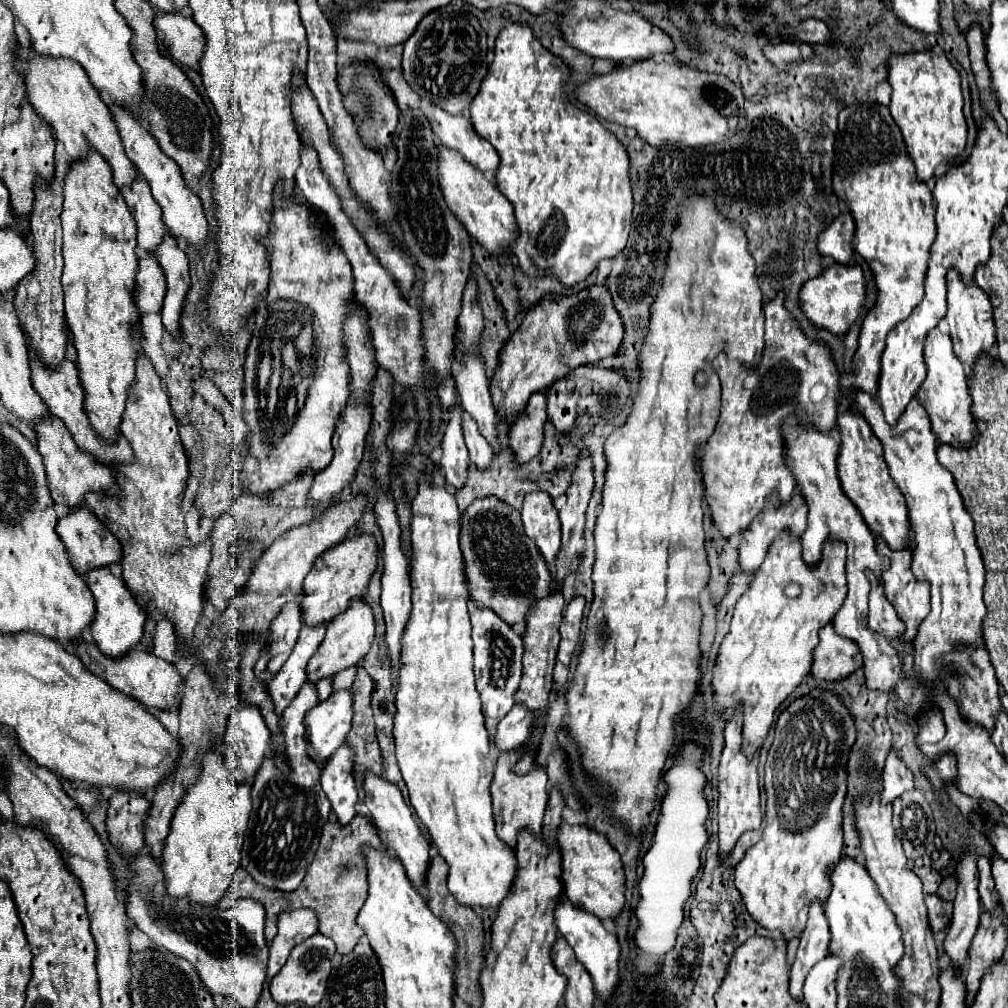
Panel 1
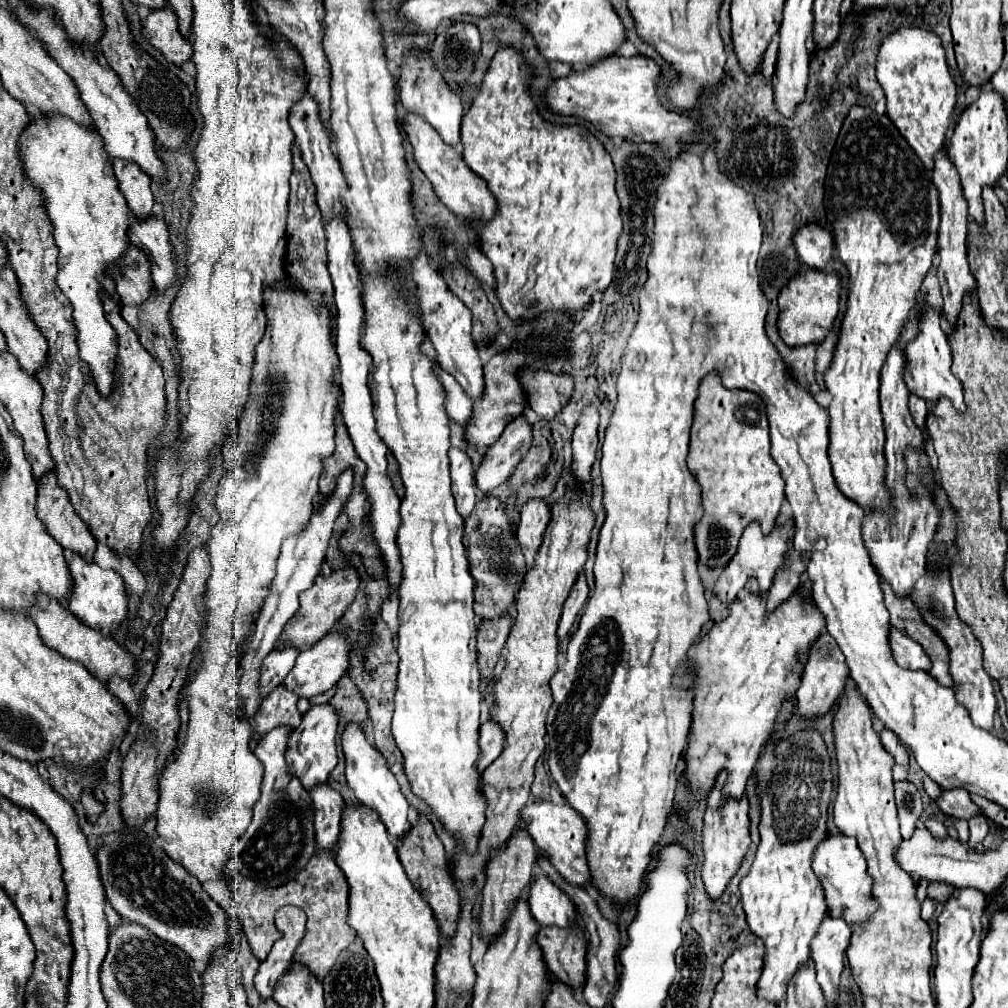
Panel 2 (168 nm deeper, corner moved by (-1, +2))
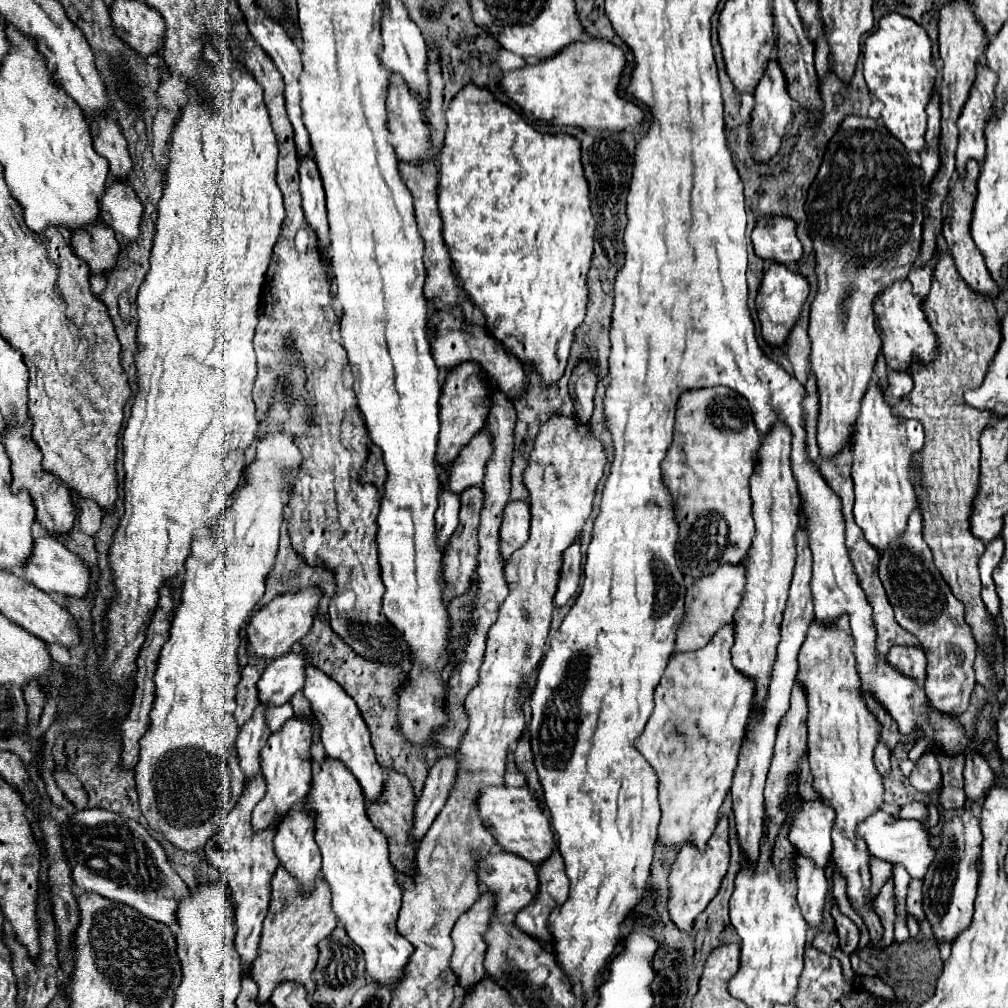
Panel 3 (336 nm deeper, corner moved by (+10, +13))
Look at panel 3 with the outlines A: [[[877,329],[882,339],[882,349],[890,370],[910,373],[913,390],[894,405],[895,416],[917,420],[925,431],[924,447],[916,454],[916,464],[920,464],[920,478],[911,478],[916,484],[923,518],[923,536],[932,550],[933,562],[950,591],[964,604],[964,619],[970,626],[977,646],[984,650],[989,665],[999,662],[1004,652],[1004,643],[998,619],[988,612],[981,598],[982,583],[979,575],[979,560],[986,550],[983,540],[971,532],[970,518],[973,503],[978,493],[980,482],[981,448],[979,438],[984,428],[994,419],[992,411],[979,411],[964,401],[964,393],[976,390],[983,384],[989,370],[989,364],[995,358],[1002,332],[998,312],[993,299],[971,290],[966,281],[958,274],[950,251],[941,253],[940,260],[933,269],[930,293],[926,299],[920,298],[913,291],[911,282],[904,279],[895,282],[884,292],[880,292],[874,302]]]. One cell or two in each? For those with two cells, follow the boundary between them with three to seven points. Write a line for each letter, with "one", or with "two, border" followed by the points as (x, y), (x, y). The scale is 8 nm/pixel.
A: two, border (924, 300), (921, 307), (937, 337), (938, 353), (926, 364), (916, 361), (910, 372)

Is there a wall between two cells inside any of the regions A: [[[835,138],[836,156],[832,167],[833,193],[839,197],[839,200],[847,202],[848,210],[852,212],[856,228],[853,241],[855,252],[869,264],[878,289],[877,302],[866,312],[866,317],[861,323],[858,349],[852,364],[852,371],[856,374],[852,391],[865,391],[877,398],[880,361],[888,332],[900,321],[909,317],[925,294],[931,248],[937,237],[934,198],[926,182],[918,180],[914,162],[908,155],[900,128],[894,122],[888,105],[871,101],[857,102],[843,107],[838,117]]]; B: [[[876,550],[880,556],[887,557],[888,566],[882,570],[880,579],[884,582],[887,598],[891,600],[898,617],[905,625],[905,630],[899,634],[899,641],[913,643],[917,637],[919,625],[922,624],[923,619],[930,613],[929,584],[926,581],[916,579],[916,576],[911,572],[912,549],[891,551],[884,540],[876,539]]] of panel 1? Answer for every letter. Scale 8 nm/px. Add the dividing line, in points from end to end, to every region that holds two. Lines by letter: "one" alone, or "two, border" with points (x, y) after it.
A: one
B: one

